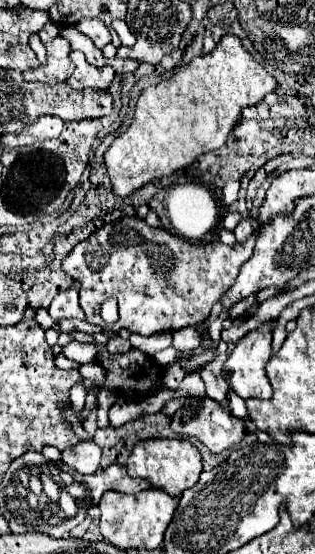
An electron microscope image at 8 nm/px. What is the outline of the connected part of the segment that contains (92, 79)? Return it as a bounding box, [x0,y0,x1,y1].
[67,50,115,90]

